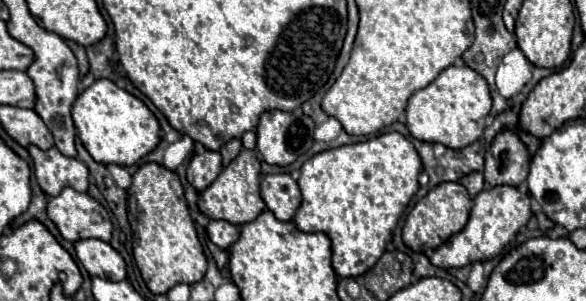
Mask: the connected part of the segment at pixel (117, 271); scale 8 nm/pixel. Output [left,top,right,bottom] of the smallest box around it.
[74,240,126,280]

